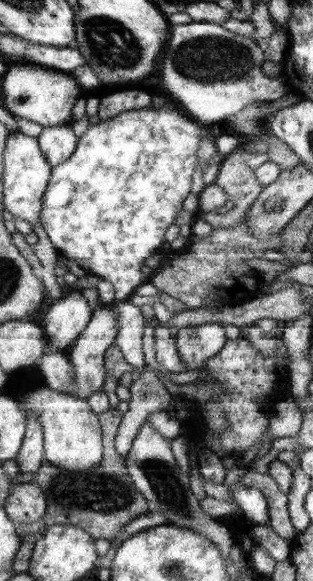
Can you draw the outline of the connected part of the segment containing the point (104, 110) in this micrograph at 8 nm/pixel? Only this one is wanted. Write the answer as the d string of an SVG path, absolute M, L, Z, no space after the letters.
M128 89L128 91L116 91L116 93L100 93L98 117L102 121L120 115L124 111L141 110L152 107L152 95Z

